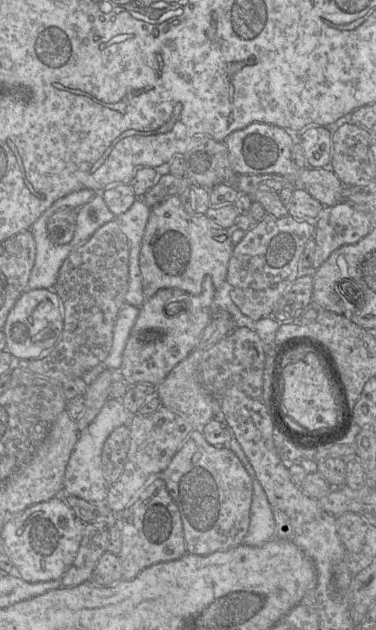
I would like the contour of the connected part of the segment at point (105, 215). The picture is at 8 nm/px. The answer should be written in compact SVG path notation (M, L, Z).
M96 195L85 205L76 209L76 228L70 242L71 250L85 243L98 228L115 219L101 195Z

